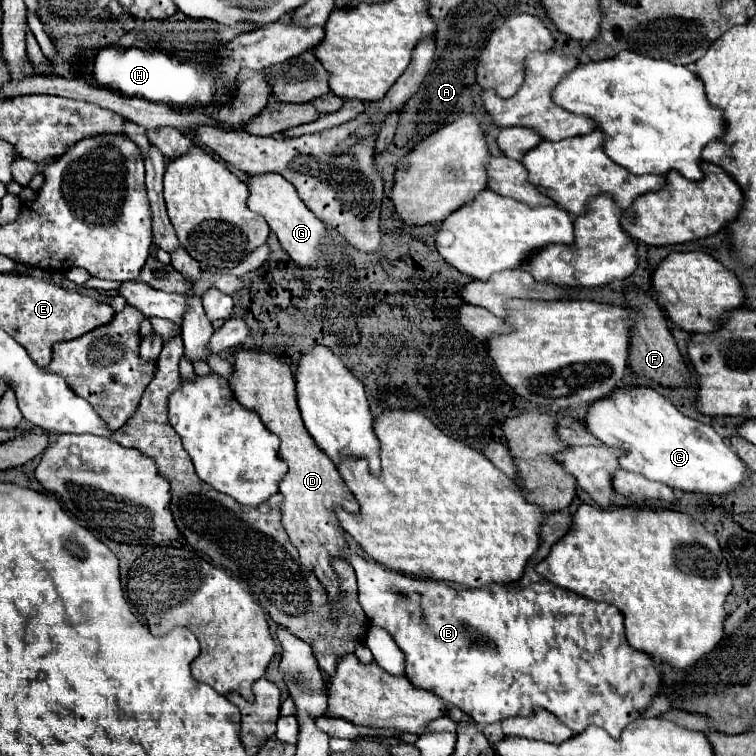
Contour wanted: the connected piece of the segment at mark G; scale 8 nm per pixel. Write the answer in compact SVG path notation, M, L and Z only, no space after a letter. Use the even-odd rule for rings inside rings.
M264 174L264 176L250 176L248 180L250 198L248 206L266 218L270 230L278 236L282 248L290 254L290 258L302 268L320 268L320 246L322 240L328 236L326 224L322 224L300 200L296 188L280 178L278 174Z

